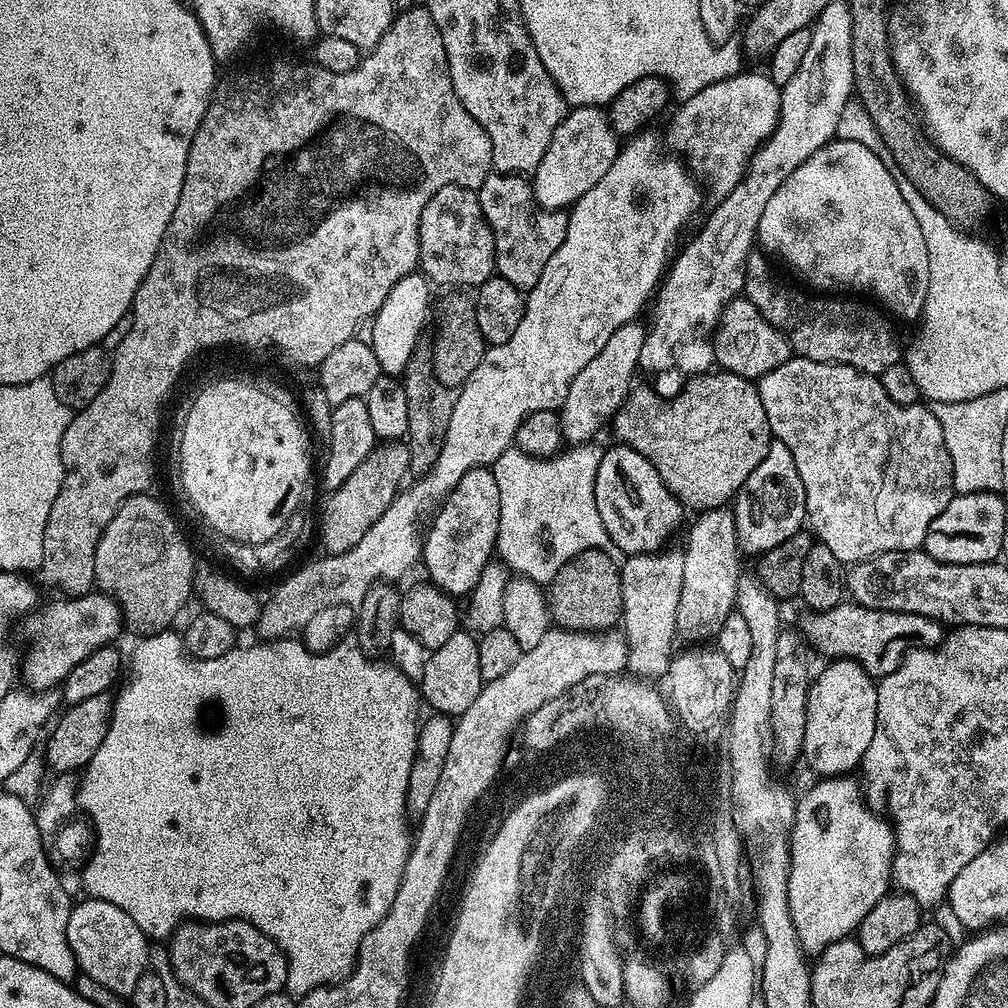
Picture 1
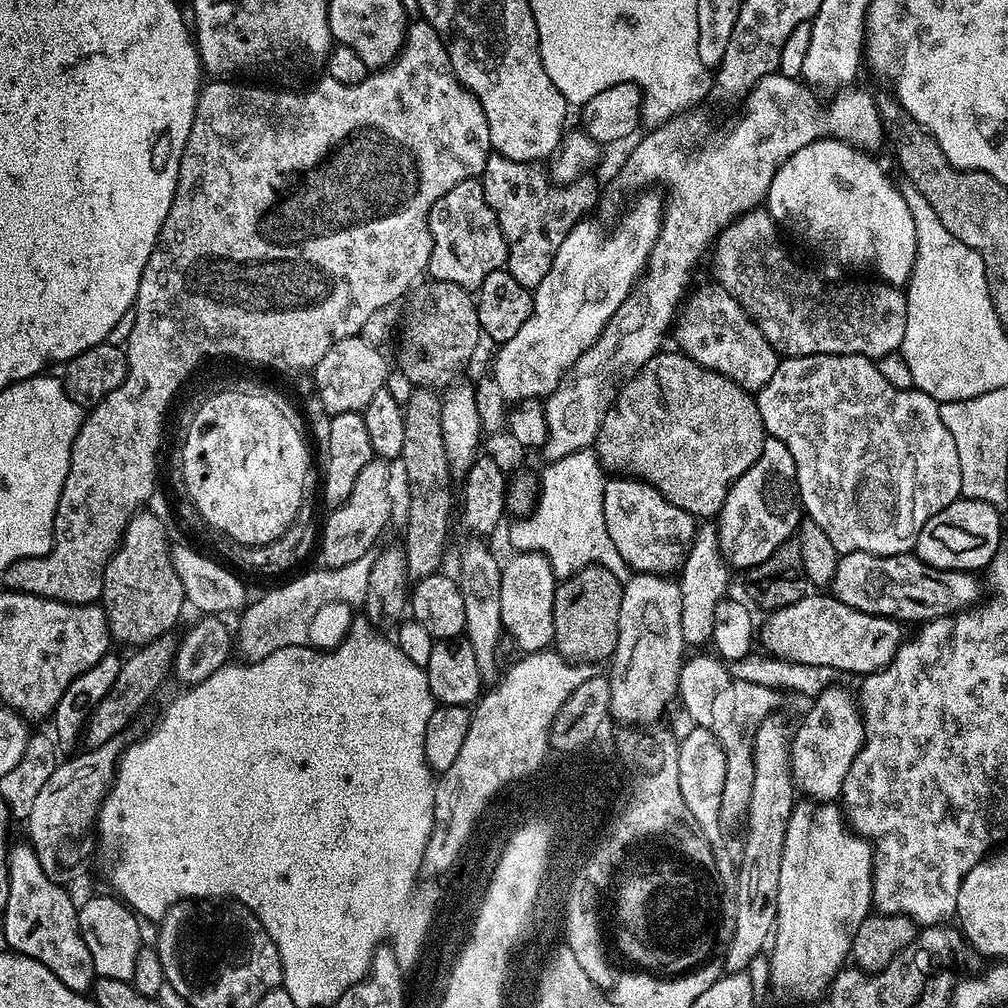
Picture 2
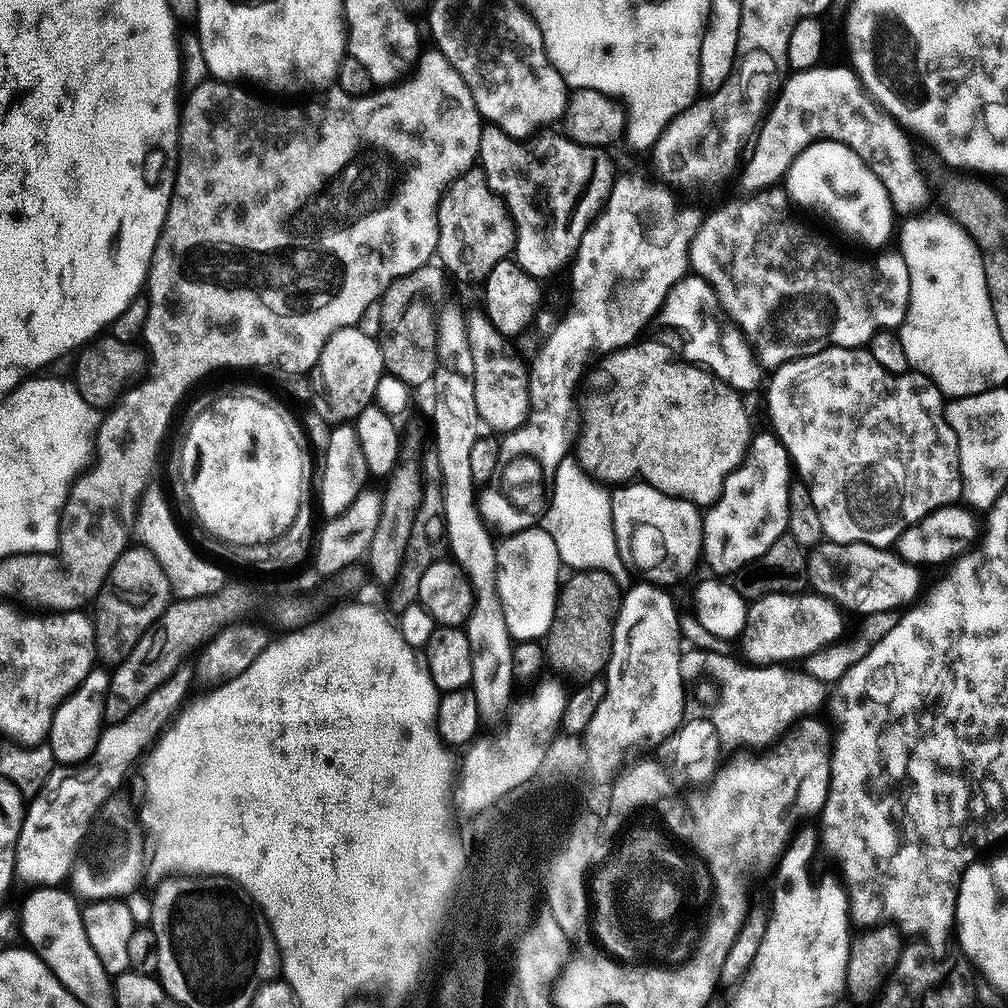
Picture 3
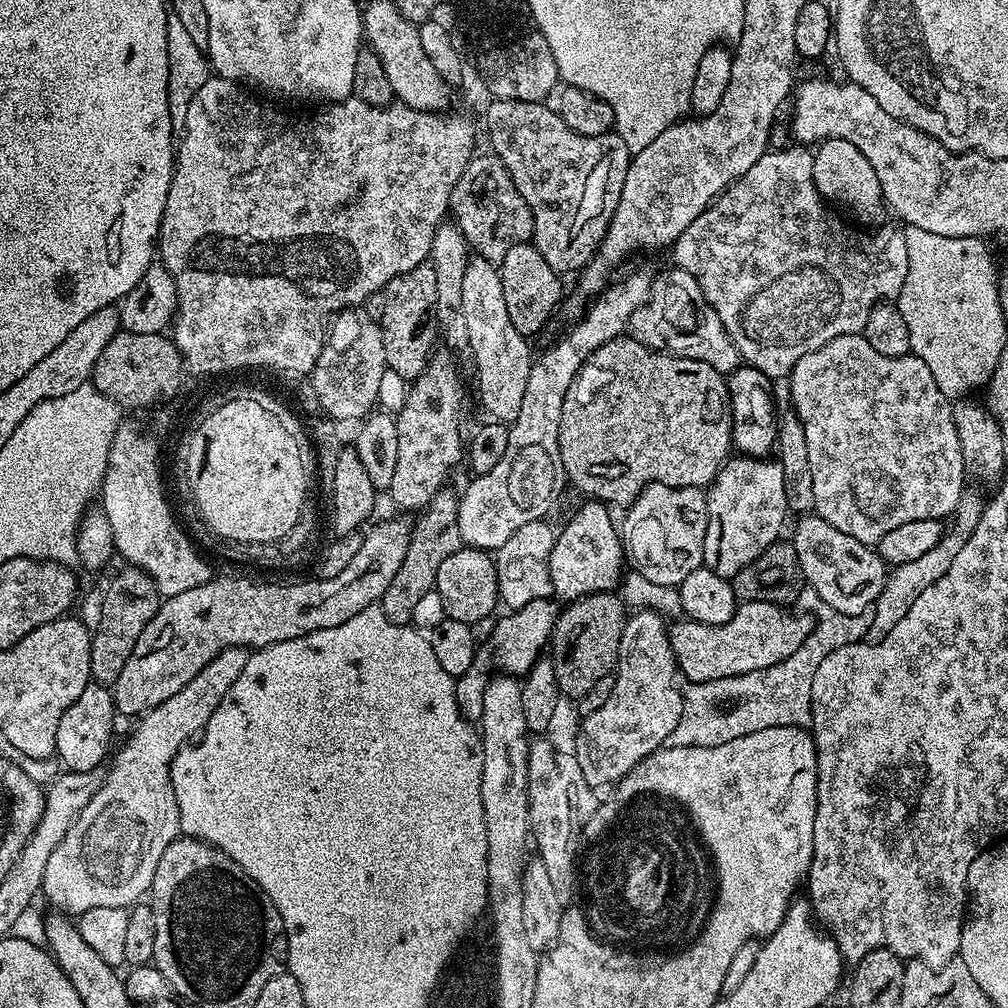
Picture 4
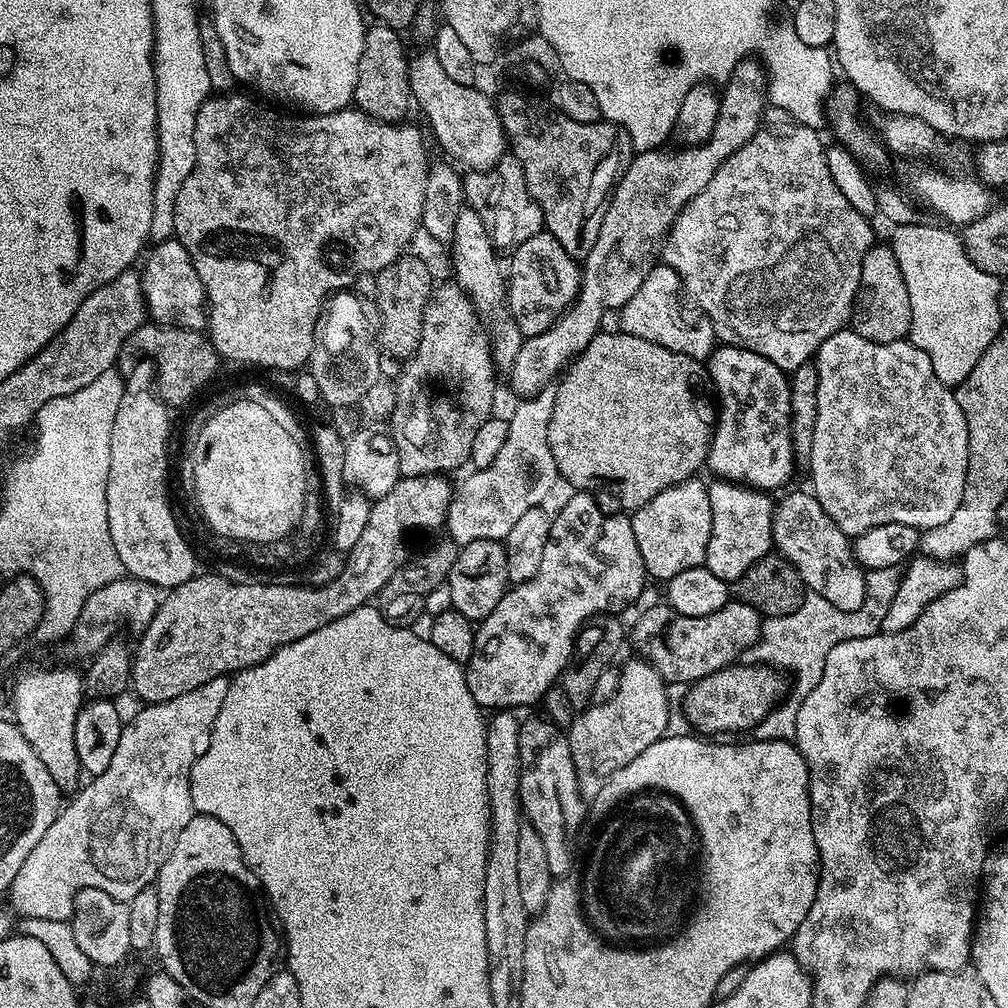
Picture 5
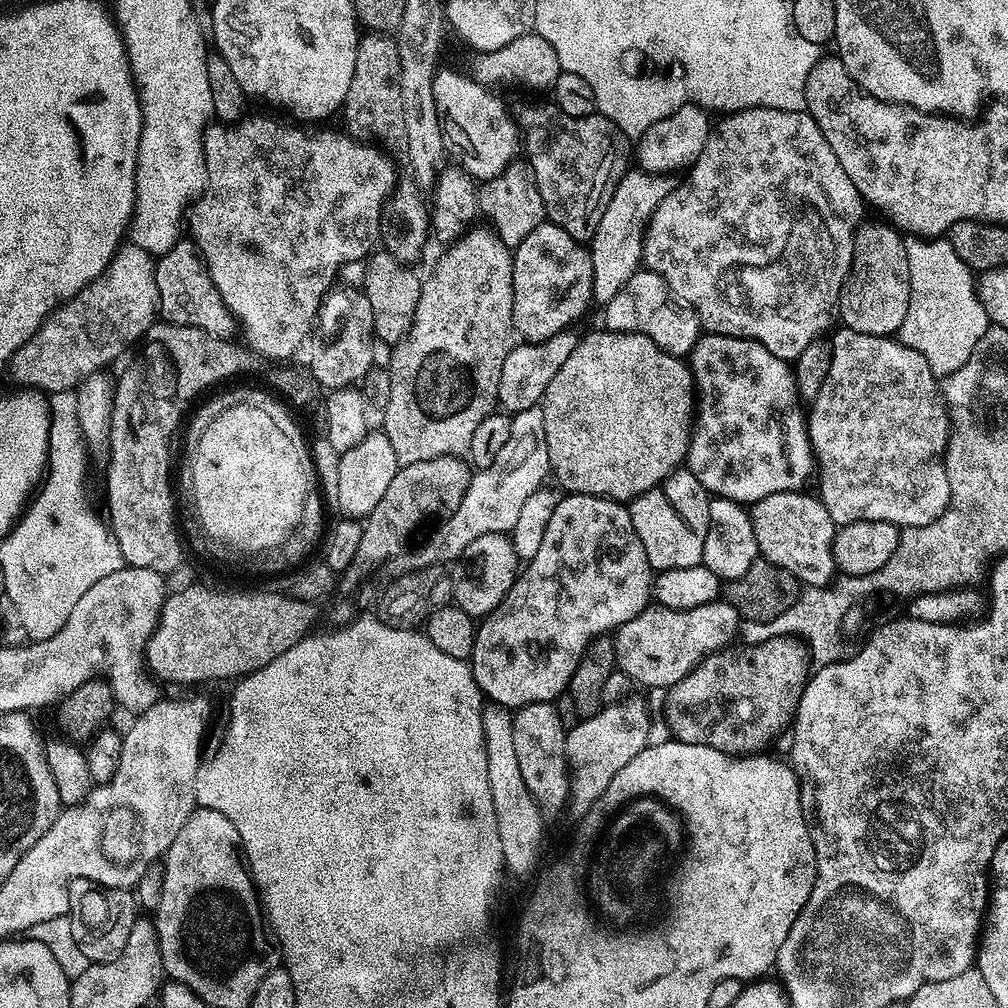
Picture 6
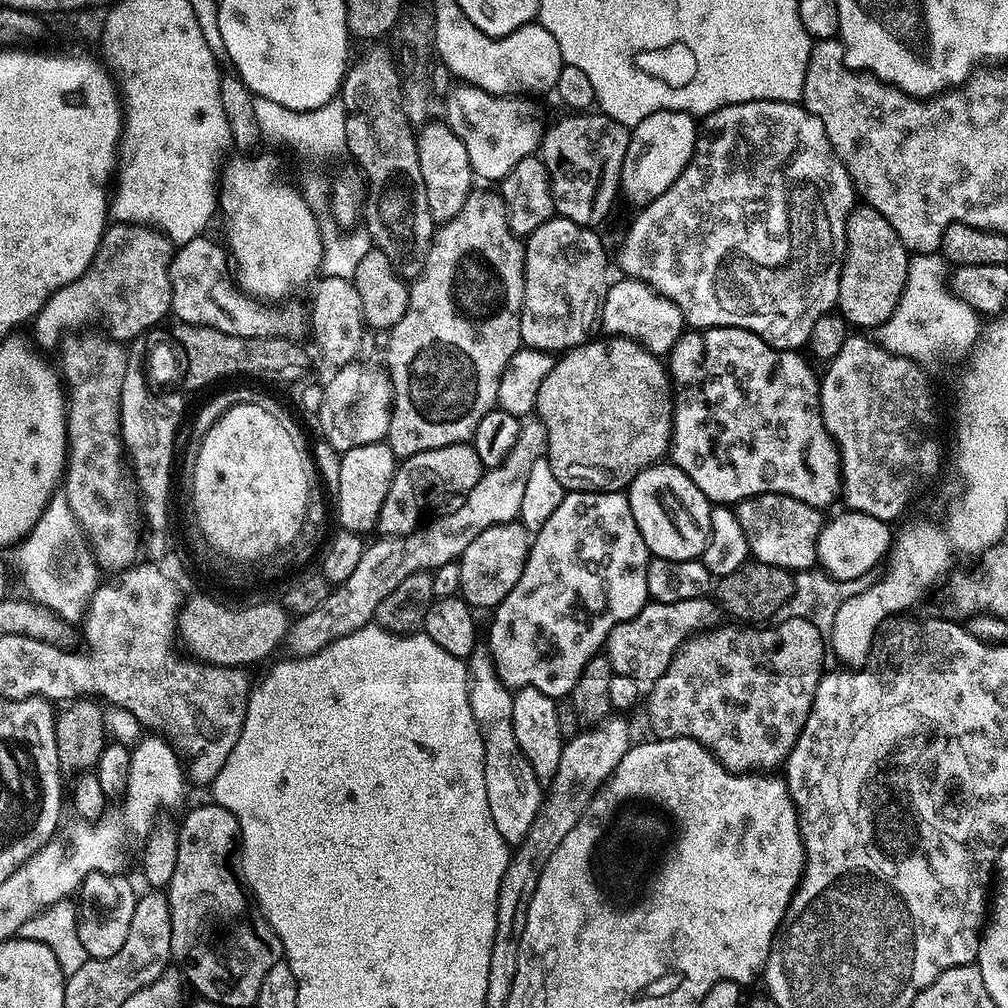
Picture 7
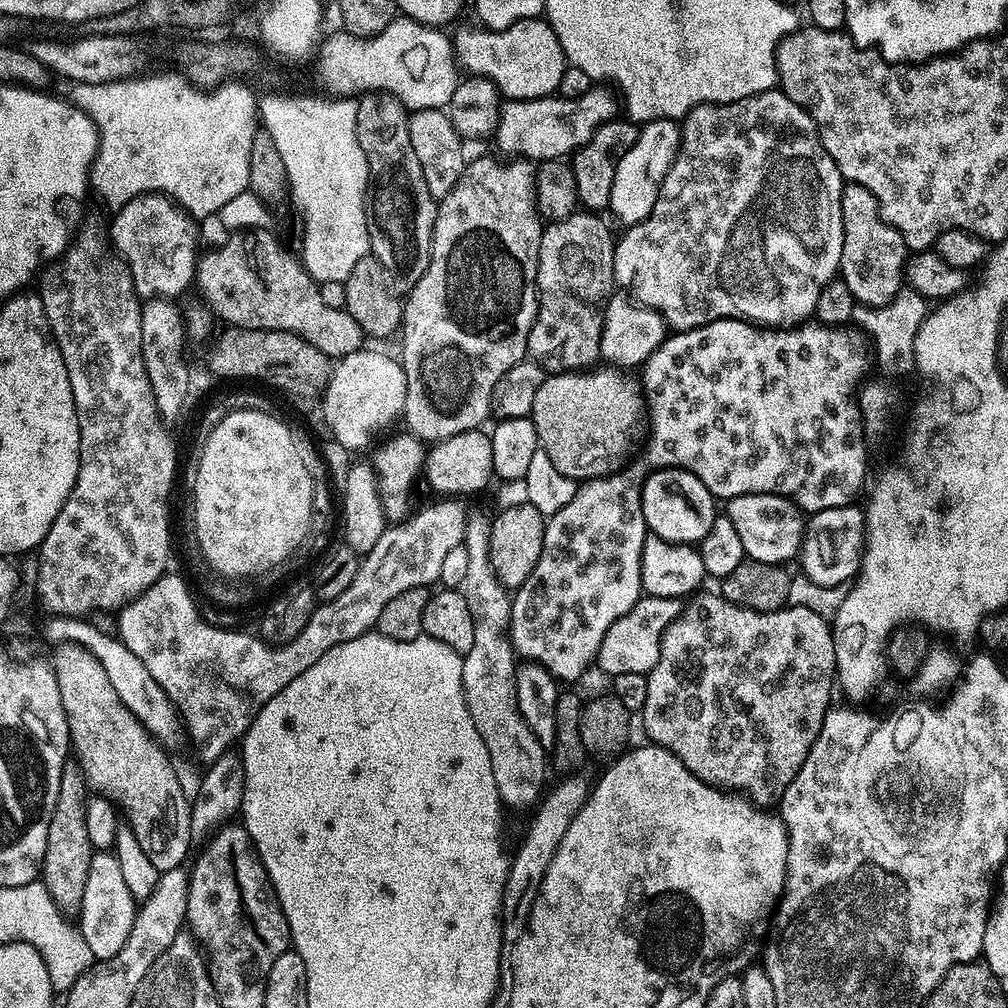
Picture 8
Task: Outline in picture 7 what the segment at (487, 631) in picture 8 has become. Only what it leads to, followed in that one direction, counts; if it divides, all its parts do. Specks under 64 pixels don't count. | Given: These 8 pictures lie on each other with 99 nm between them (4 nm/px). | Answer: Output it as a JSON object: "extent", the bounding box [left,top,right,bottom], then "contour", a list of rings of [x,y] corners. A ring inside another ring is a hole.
{"extent":[466,647,542,846],"contour":[[[476,647],[466,663],[470,710],[474,714],[477,726],[480,727],[484,743],[486,798],[490,798],[490,814],[494,818],[494,826],[498,826],[498,834],[502,834],[502,838],[510,846],[515,846],[522,842],[526,830],[530,830],[530,822],[534,822],[538,814],[542,799],[542,782],[534,774],[530,762],[526,762],[518,746],[518,738],[514,738],[512,725],[514,692],[498,678],[496,663],[492,661],[488,648]]]}

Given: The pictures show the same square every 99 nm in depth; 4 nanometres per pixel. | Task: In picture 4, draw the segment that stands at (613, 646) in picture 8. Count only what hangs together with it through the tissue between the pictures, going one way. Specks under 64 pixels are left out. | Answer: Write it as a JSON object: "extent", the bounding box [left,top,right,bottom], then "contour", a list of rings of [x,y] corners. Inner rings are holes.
{"extent":[667,600,813,683],"contour":[[[746,600],[737,607],[730,622],[703,624],[683,618],[671,621],[667,629],[679,675],[685,681],[702,683],[762,670],[790,658],[811,634],[813,625],[810,615],[785,610],[779,604]]]}

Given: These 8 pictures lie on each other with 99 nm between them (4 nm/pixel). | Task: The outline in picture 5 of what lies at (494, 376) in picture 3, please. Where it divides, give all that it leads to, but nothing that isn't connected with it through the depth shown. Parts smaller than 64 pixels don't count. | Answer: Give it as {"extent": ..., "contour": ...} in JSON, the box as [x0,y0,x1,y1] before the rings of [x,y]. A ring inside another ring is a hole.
{"extent":[450,207,525,370],"contour":[[[461,207],[458,218],[454,222],[450,247],[452,247],[452,260],[456,263],[454,283],[468,296],[468,301],[474,306],[481,324],[484,325],[492,341],[493,364],[497,369],[506,370],[514,366],[514,357],[518,354],[518,350],[522,350],[525,337],[518,330],[508,309],[506,272],[502,264],[496,261],[497,249],[488,237],[488,231],[477,209]]]}

